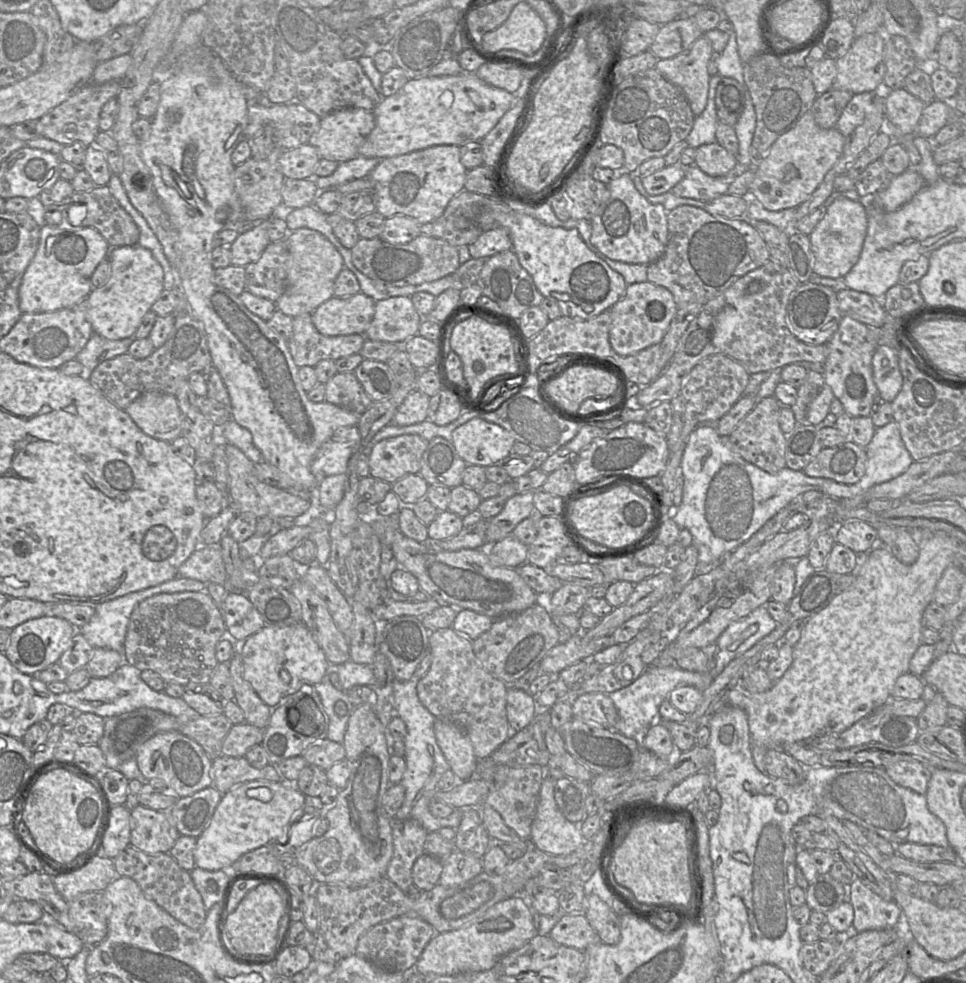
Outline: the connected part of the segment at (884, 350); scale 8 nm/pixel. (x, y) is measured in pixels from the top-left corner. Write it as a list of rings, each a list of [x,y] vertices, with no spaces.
[[[879,344],[872,358],[873,380],[881,401],[891,403],[902,388],[896,349]]]

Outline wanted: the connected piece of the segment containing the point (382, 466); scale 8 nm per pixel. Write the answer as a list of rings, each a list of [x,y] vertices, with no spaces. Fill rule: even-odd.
[[[408,434],[381,440],[368,449],[370,476],[393,484],[406,475],[419,474],[428,442]]]

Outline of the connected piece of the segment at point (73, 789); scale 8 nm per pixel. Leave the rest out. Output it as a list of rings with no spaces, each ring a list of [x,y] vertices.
[[[56,769],[33,786],[23,821],[35,847],[59,864],[67,865],[92,845],[101,814],[102,802],[94,786],[67,770]]]

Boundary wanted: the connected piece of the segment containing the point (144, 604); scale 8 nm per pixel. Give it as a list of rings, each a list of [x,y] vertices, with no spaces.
[[[205,590],[159,593],[141,601],[134,608],[123,647],[124,662],[140,671],[152,670],[166,682],[174,681],[182,686],[189,683],[209,683],[218,664],[216,645],[225,635],[223,614]]]

